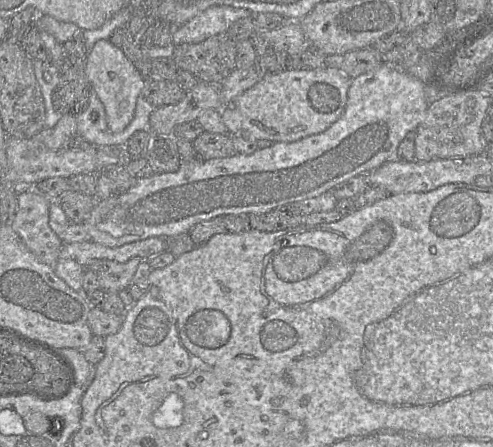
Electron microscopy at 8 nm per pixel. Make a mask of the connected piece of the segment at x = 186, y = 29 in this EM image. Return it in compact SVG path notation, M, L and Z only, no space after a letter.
M212 6L176 27L172 35L173 44L202 42L211 36L226 32L233 23L251 15L251 11L243 8Z

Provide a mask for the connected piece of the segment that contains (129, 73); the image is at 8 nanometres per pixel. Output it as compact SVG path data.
M108 39L98 40L86 54L85 73L91 88L104 106L109 131L112 133L123 131L133 118L137 99L143 91L145 78L123 51Z

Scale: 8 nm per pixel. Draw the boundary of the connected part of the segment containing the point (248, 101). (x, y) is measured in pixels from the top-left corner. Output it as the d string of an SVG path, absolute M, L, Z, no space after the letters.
M330 67L289 69L262 74L259 81L221 108L230 136L251 134L258 140L295 142L327 130L343 114L351 78Z

